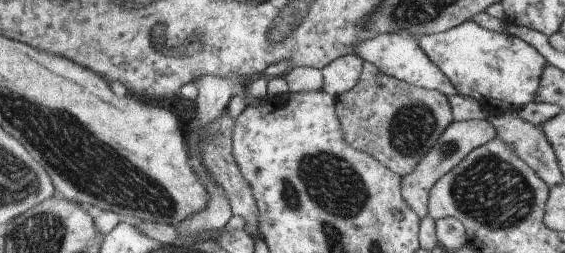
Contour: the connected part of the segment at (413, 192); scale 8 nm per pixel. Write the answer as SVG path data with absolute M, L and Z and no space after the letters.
M488 118L485 120L455 121L449 128L446 128L434 148L430 148L430 152L426 152L426 156L420 160L416 170L409 176L402 177L402 196L405 197L406 204L418 214L420 220L424 220L429 215L429 200L434 186L448 172L457 168L458 164L466 159L466 156L484 144L490 143L494 138L496 138L496 130L488 122Z

